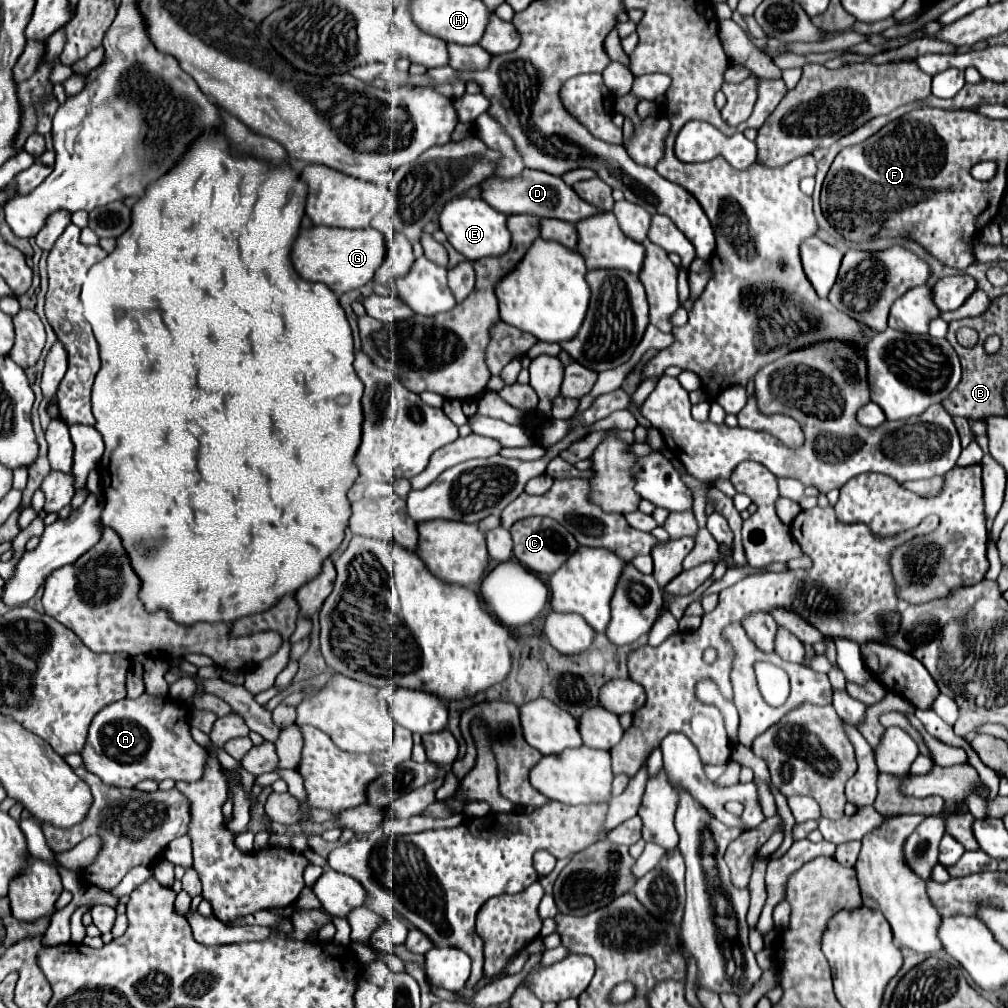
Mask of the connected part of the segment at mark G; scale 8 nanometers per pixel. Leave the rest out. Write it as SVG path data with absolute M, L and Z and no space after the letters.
M311 227L299 229L293 249L291 263L301 279L313 283L325 283L335 295L363 287L373 279L375 271L385 261L387 247L383 235L377 229L337 229L337 227Z

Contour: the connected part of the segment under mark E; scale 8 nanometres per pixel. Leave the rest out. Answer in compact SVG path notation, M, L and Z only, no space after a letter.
M467 195L451 199L439 213L439 227L445 233L447 241L455 247L455 251L459 251L469 261L475 261L481 257L499 257L503 253L507 253L507 249L511 245L507 217L503 213L495 211L483 199L473 199Z

